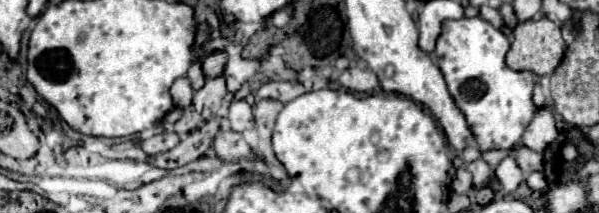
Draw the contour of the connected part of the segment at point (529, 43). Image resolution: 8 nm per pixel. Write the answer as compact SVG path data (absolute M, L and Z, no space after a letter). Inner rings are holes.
M547 18L517 24L513 36L507 54L507 66L513 70L529 70L537 76L545 76L559 66L565 54L561 28Z

